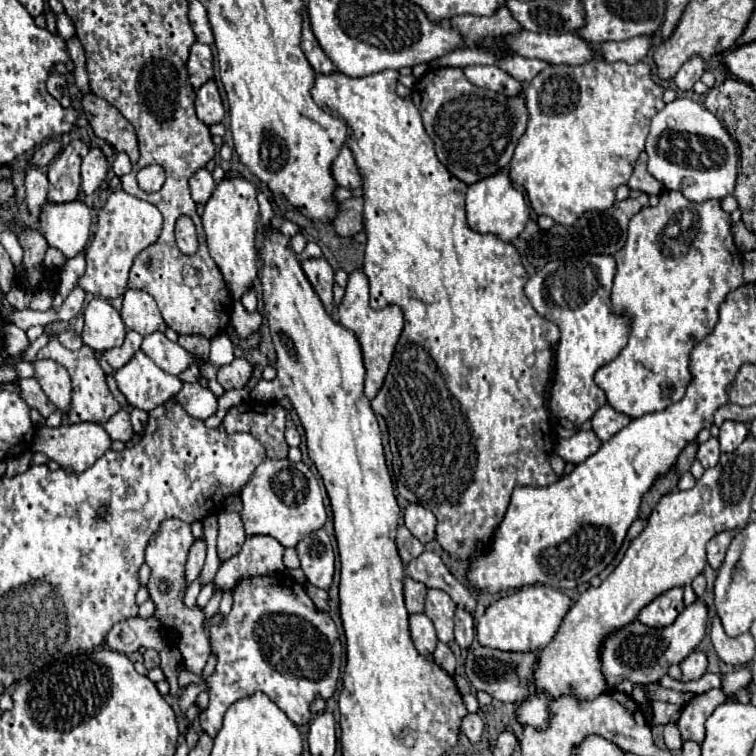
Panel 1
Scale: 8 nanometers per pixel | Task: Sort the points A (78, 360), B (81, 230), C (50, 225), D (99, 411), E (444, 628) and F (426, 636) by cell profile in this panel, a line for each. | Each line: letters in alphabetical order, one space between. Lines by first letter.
A D
B C
E
F

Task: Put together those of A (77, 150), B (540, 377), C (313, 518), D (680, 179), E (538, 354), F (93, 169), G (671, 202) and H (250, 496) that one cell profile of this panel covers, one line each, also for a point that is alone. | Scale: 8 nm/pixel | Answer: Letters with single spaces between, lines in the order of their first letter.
A
B E
C H
D
F
G

